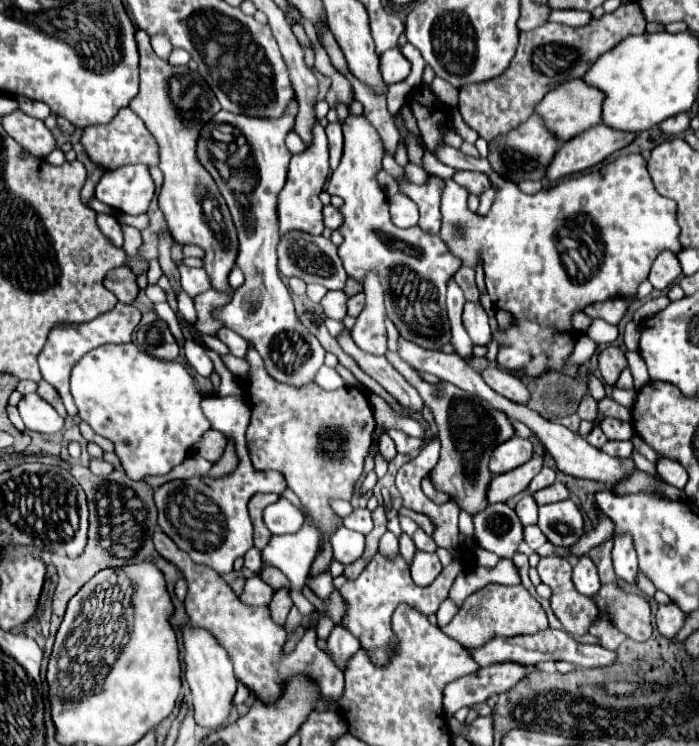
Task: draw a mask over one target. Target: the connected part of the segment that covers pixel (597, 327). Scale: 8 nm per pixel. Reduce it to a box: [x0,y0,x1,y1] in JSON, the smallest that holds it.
[587,318,619,344]

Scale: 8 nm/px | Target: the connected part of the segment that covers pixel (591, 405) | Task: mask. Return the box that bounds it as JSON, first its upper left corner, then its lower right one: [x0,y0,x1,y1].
[577,393,597,419]

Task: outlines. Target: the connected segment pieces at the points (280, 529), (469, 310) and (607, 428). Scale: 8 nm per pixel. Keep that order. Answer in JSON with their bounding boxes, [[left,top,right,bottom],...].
[[265,497,305,535],[463,303,491,345],[601,417,633,441]]

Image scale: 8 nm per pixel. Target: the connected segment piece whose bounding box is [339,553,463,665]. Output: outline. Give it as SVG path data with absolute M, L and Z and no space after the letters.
M377 553L357 579L347 581L339 589L343 599L349 603L347 615L343 619L343 625L361 641L361 647L365 647L377 663L387 665L389 655L396 644L395 635L393 635L391 629L391 615L397 609L397 605L409 603L413 609L421 611L423 615L437 613L439 605L447 599L449 589L451 589L455 577L461 573L461 569L463 569L461 561L455 559L451 565L447 565L439 573L439 577L431 585L421 587L421 585L413 583L411 573L409 573L409 565L401 559L401 555L397 559L387 559L387 557Z

